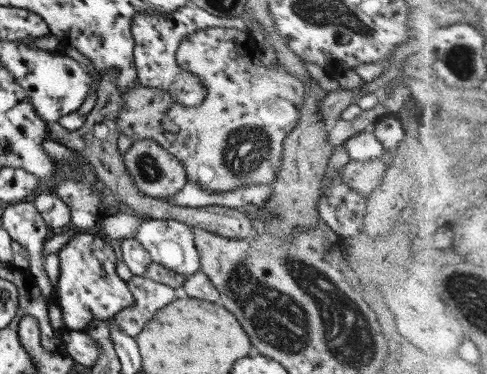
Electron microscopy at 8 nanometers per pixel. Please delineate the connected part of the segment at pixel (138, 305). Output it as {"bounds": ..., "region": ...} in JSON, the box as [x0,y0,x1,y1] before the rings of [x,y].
{"bounds":[112,274,180,336],"region":[[[144,274],[132,275],[126,284],[132,294],[132,303],[112,316],[113,322],[125,336],[135,336],[143,328],[143,324],[155,314],[155,310],[180,295],[179,291],[155,282]]]}

